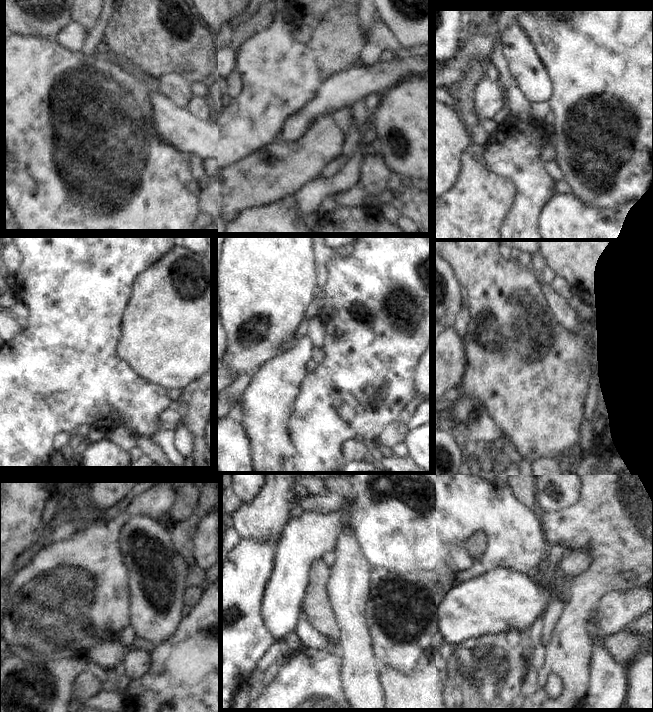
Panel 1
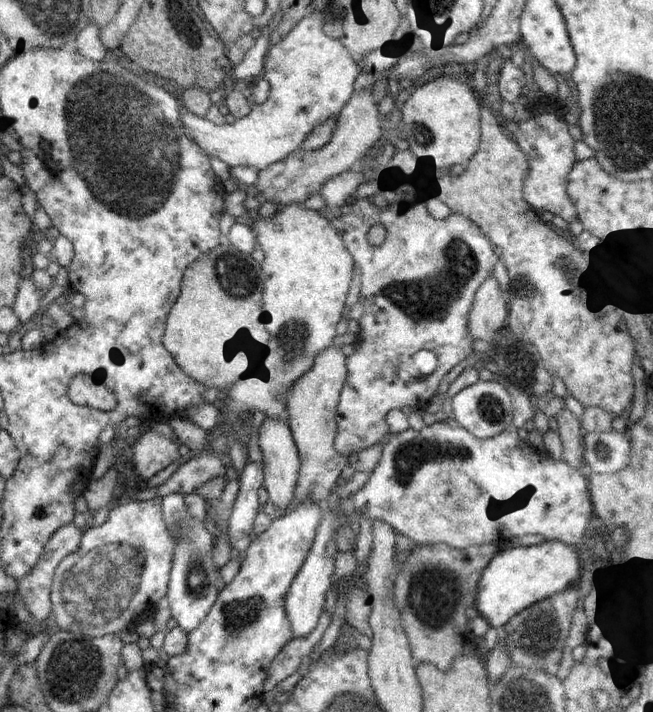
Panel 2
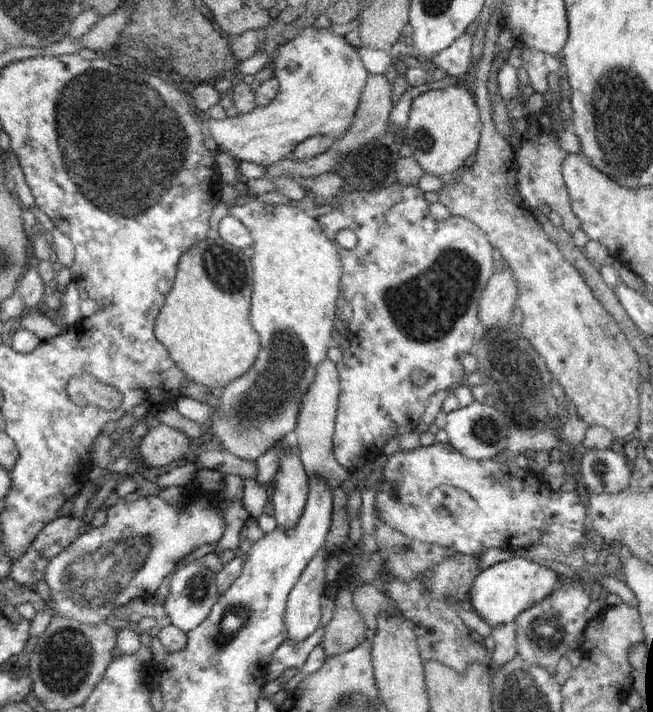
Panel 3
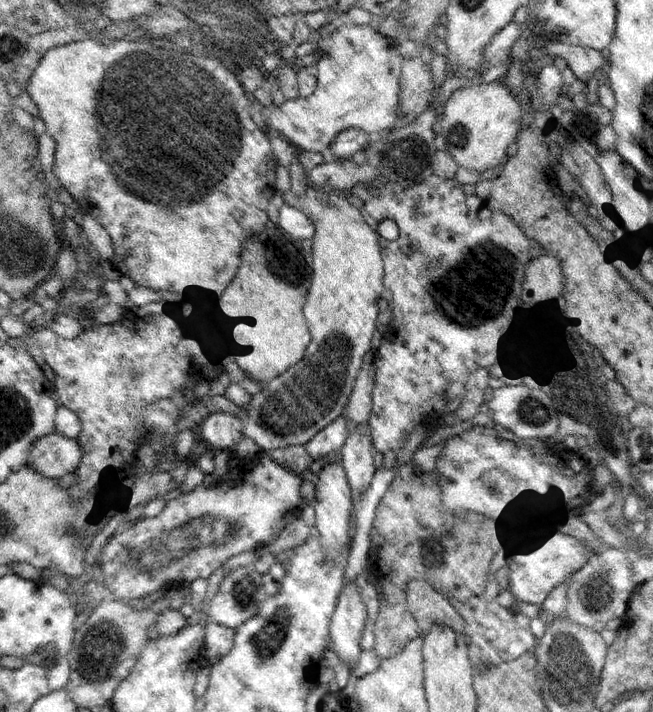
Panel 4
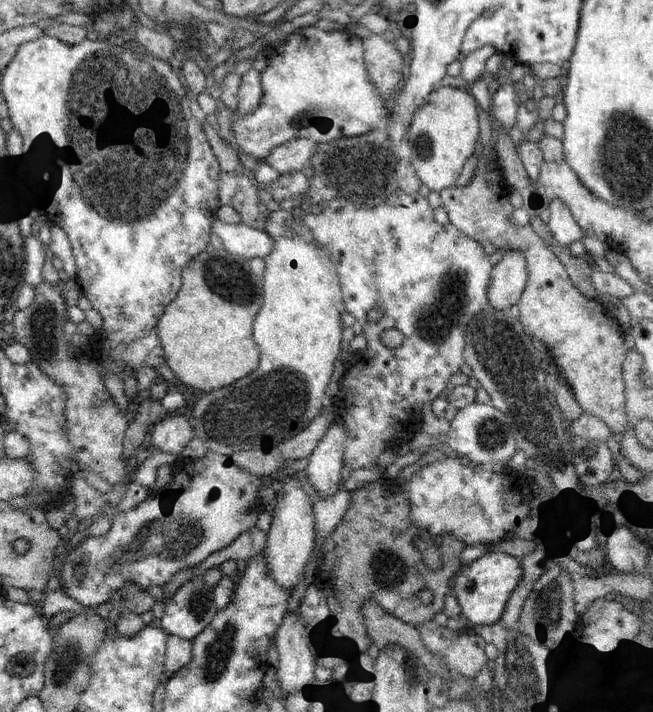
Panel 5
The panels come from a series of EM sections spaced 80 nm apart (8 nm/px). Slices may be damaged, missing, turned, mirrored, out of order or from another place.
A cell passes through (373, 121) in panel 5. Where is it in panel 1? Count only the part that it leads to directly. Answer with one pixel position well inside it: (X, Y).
(279, 77)

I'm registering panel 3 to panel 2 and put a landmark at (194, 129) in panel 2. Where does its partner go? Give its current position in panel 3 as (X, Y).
(194, 125)

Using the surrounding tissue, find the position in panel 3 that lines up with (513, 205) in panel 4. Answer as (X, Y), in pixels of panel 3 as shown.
(474, 211)

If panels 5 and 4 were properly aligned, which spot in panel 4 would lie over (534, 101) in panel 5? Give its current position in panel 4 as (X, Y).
(575, 88)

